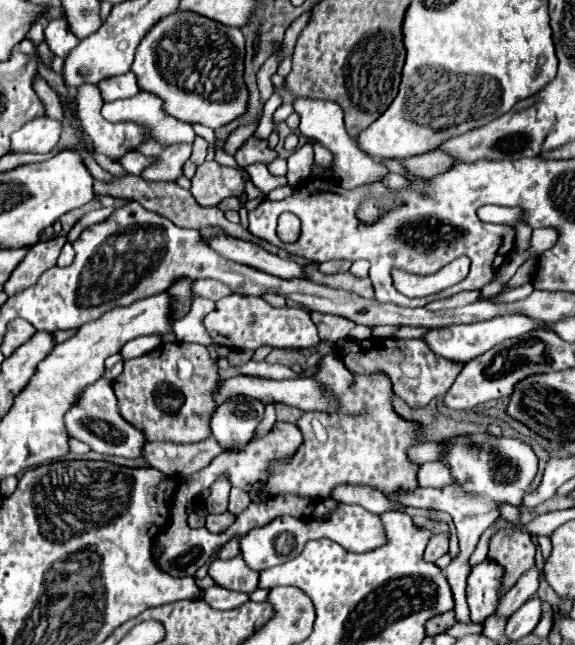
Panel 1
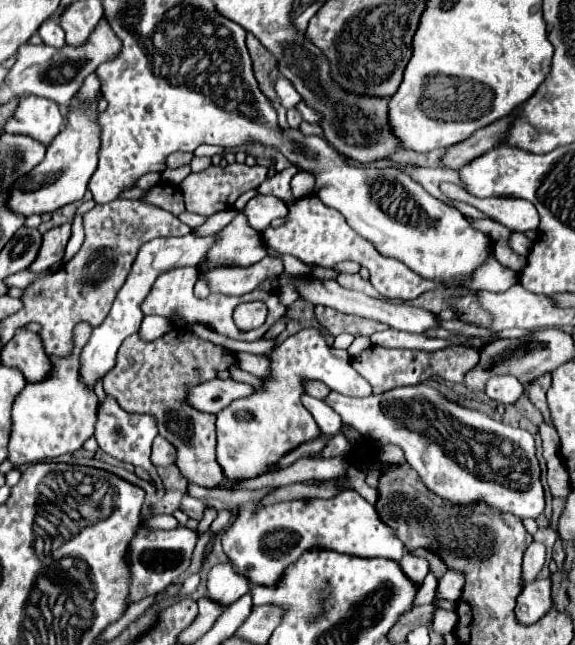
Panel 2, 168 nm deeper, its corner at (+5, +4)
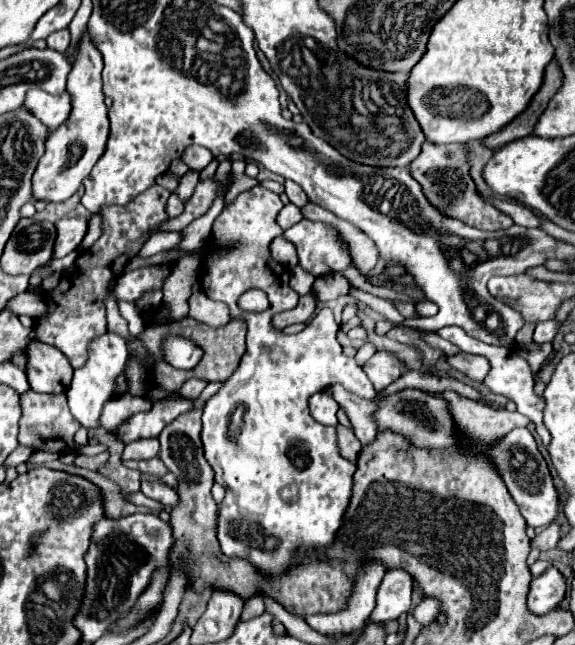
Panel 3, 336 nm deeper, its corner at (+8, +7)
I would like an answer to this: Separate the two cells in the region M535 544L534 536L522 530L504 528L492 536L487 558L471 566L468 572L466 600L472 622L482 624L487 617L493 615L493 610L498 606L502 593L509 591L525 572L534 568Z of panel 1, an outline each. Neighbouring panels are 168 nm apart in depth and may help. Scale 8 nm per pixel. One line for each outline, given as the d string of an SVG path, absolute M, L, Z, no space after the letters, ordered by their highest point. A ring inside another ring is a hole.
M504 528L492 536L487 558L504 569L502 593L509 591L518 579L535 566L536 541L530 532Z
M490 558L470 567L466 583L466 600L472 622L482 624L487 617L493 615L493 610L498 606L502 596L501 578L504 573L498 562L493 562Z

